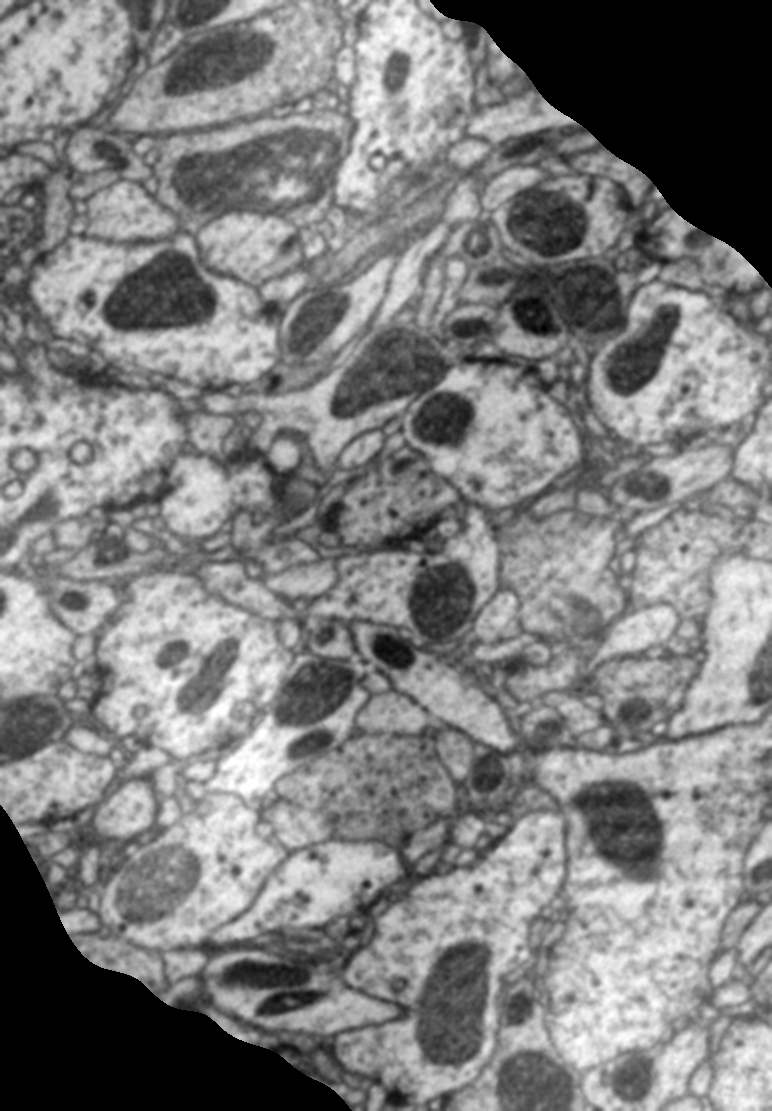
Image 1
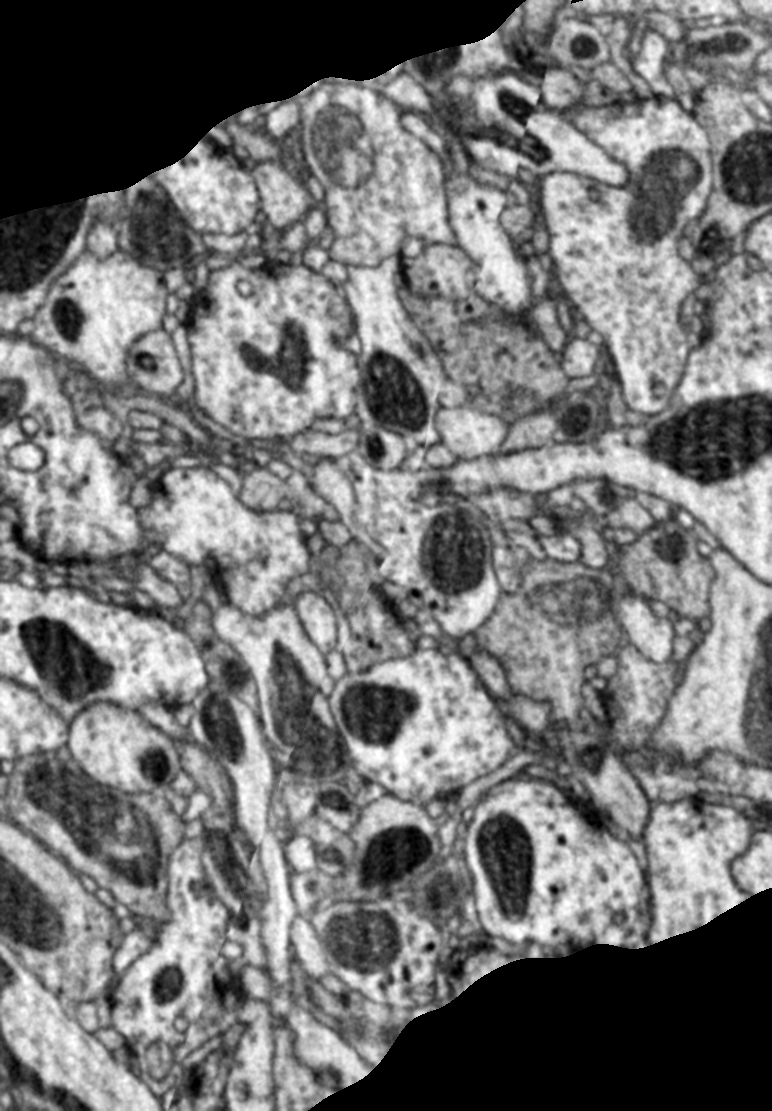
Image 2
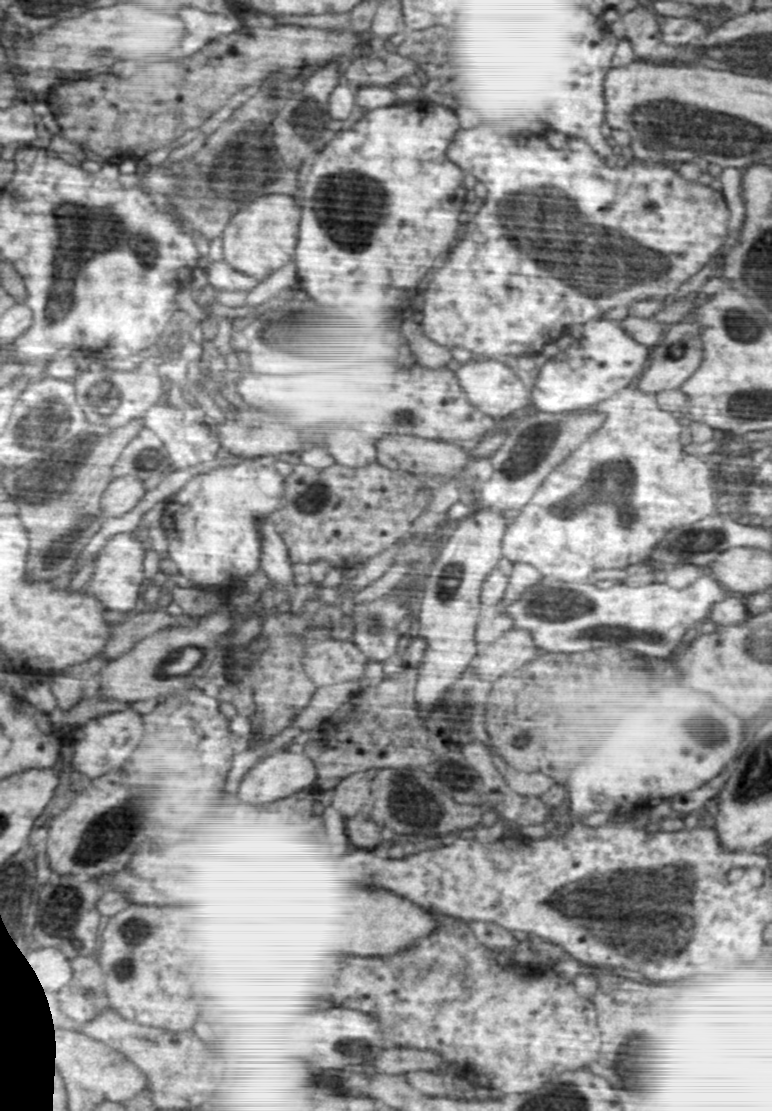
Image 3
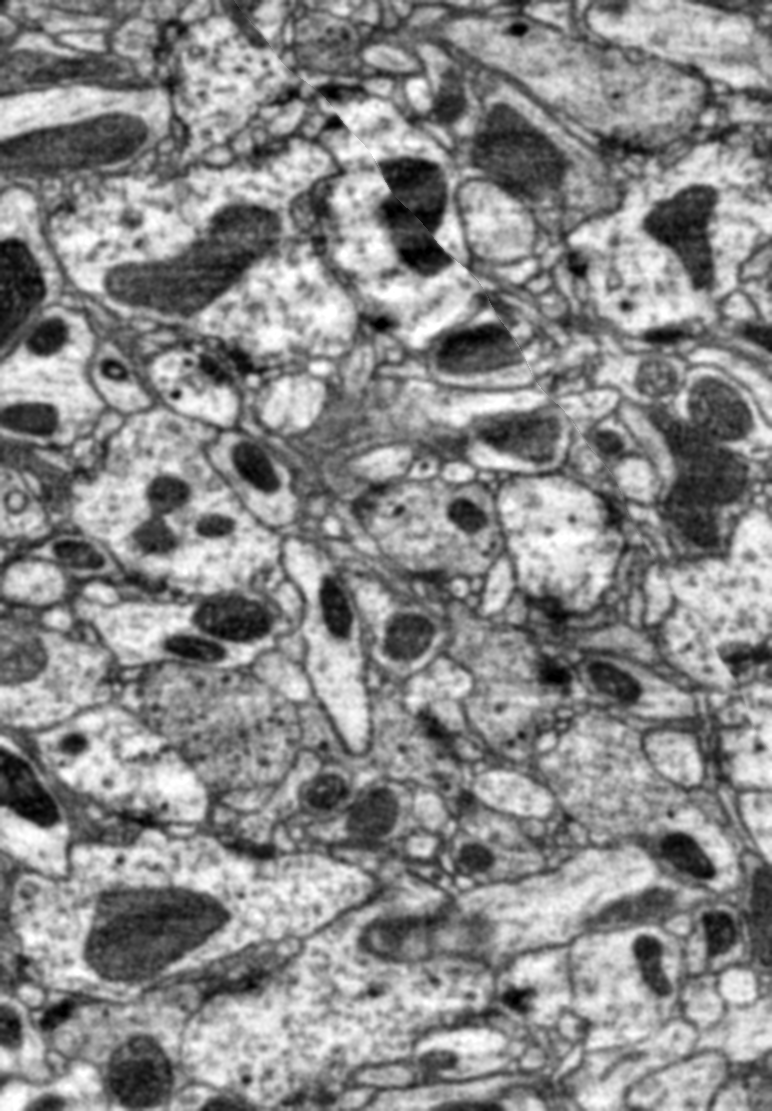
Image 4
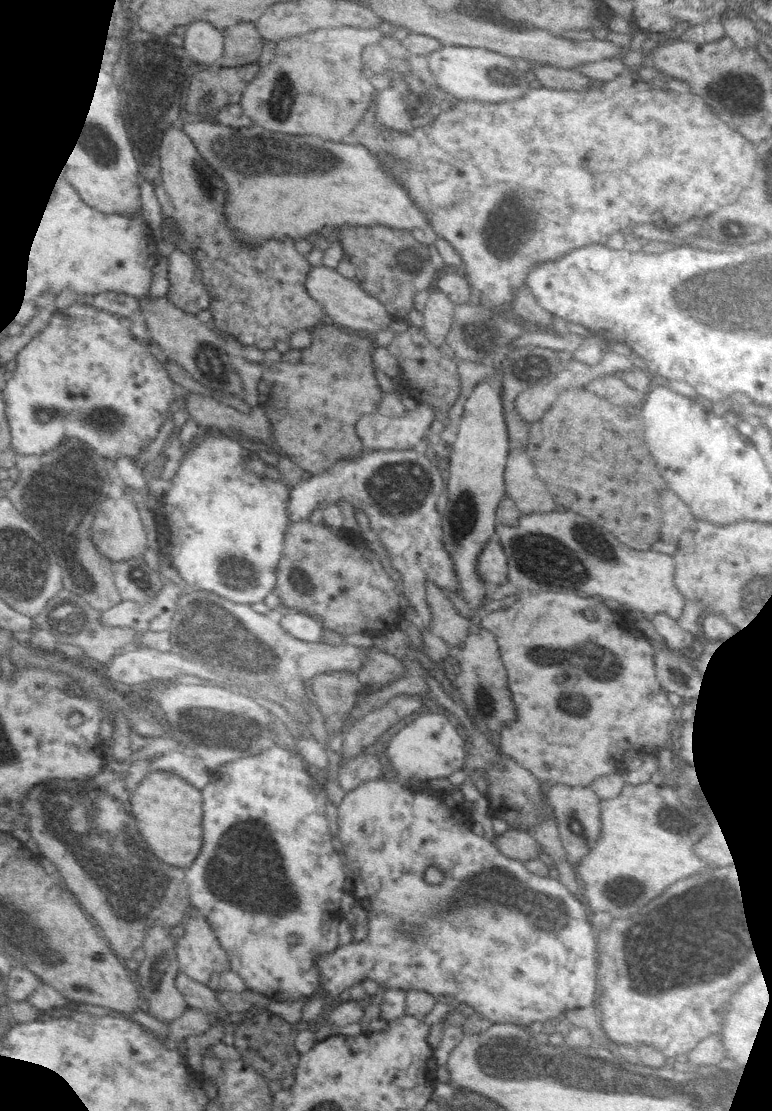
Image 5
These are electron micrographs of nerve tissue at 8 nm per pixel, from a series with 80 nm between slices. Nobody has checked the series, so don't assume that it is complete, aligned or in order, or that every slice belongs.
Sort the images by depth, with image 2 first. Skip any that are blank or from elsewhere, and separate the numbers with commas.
2, 1, 5, 4, 3

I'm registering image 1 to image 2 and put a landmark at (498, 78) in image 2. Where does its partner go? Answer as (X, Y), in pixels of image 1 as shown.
(261, 1017)

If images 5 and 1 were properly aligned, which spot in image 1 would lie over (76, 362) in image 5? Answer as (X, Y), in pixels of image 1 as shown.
(700, 369)

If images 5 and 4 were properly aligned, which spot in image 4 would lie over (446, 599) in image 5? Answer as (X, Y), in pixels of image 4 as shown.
(325, 549)

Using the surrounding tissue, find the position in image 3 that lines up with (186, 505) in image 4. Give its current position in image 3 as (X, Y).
(595, 491)

